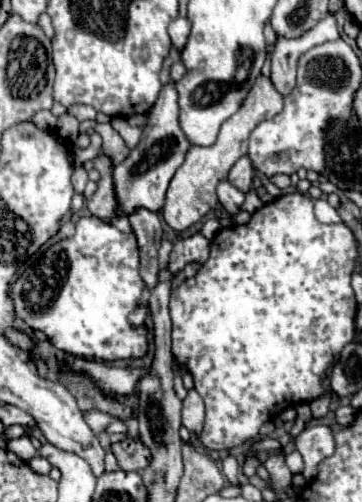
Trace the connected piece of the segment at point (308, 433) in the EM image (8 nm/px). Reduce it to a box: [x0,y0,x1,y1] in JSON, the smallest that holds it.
[295,425,335,481]

